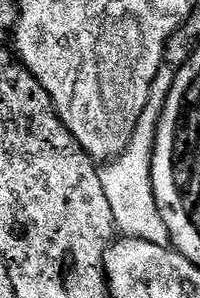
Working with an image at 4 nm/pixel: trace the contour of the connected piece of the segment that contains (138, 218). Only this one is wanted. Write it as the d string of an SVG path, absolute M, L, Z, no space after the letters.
M161 68L150 88L150 100L138 120L138 128L130 140L127 150L115 159L101 173L102 188L106 188L106 200L110 200L110 212L114 212L116 229L123 237L146 240L150 244L168 246L170 235L162 211L156 203L154 185L154 151L156 148L156 129L164 116L164 105L172 92L172 84L177 81L175 69Z

